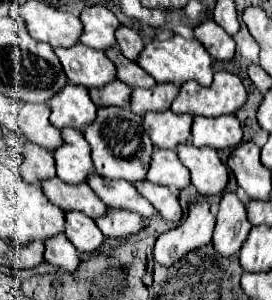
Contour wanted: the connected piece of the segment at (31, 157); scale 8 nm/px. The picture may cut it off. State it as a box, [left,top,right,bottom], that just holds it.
[20,140,56,184]

